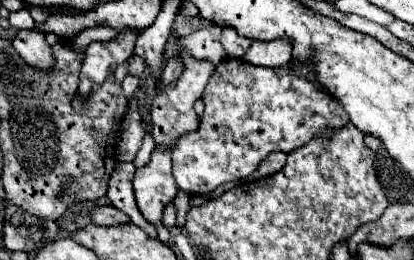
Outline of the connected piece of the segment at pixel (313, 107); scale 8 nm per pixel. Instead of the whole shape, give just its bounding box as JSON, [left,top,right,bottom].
[173,58,347,194]

